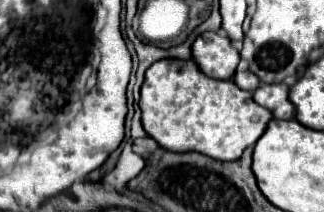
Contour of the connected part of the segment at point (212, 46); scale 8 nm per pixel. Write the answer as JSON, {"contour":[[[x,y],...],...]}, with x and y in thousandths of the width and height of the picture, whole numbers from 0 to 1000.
{"contour":[[[627,151],[596,198],[596,283],[651,368],[713,368],[744,283],[701,170],[670,151]]]}

